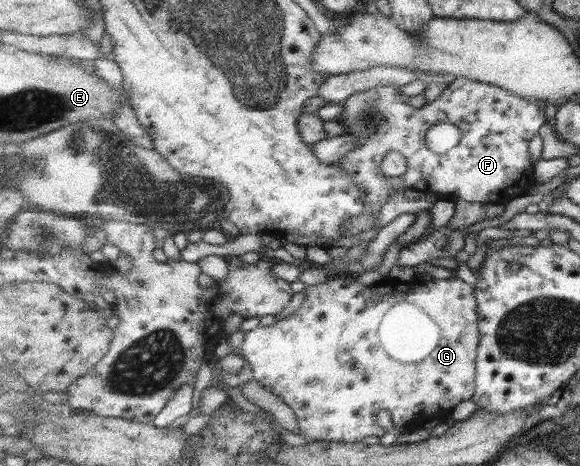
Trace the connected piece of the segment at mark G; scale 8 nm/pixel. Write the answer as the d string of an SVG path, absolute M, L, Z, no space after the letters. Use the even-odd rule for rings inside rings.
M339 277L329 283L306 286L304 291L305 299L301 304L301 307L290 316L287 316L283 320L275 321L273 325L269 326L257 326L254 329L245 333L244 341L242 343L241 352L243 358L247 361L247 364L251 367L253 372L253 378L261 386L267 388L267 390L275 393L281 399L283 399L295 412L301 425L300 436L308 439L313 438L313 441L335 441L335 442L359 442L363 440L365 436L383 436L385 434L385 428L382 428L377 424L377 414L381 410L387 410L395 428L401 430L405 424L409 424L411 420L418 419L425 423L428 420L435 418L448 417L448 414L461 402L473 398L476 393L476 376L477 376L477 360L478 350L480 349L480 321L478 314L477 296L475 295L474 286L463 282L457 278L449 280L431 280L425 282L425 284L405 284L405 290L403 290L403 284L399 284L399 288L391 288L393 296L397 294L397 298L401 296L401 300L393 300L393 308L387 306L387 298L389 298L389 288L387 286L372 285L362 286L357 282L356 278L352 277Z

